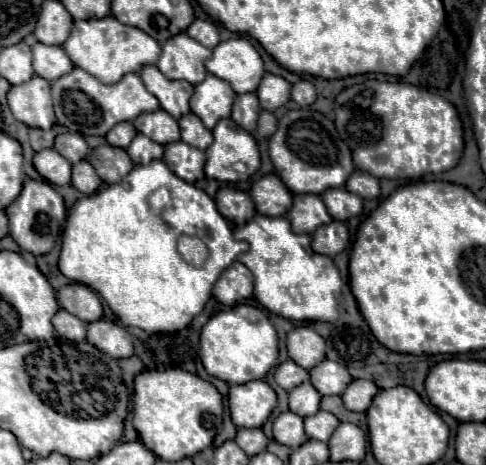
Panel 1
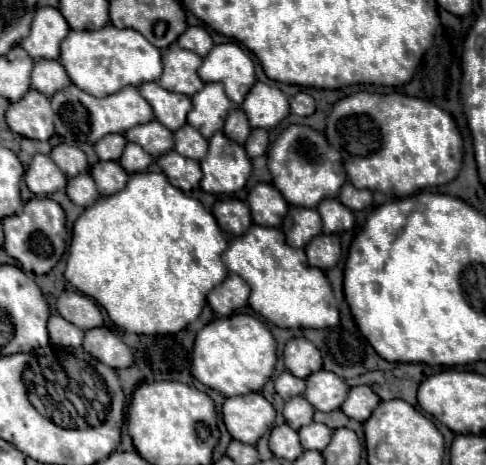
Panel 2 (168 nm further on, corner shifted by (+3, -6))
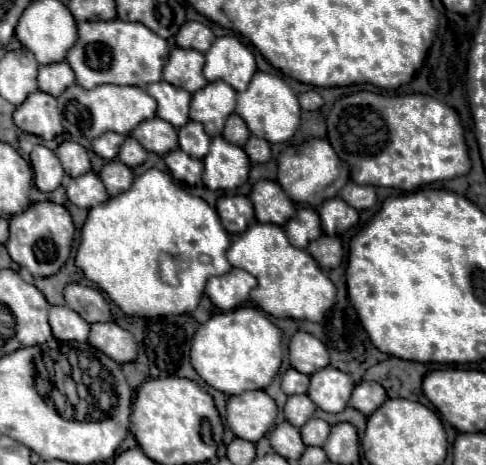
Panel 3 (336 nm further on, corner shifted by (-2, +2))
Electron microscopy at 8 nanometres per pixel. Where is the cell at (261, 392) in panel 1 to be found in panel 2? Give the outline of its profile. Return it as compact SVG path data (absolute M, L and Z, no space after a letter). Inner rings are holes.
M260 392L226 398L222 414L230 436L244 444L256 444L276 418L274 406Z

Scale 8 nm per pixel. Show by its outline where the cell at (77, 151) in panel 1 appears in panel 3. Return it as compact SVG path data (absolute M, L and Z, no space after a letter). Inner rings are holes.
M63 142L55 150L55 154L61 160L65 174L69 174L73 178L81 176L81 174L87 174L91 170L91 162L89 162L87 150L77 142Z

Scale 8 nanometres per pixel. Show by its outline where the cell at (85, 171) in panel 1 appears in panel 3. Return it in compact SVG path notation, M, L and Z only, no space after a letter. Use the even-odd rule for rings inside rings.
M87 172L83 176L71 178L67 186L67 198L71 204L79 208L87 208L87 210L109 200L107 190L103 188L103 182L99 180L95 172Z

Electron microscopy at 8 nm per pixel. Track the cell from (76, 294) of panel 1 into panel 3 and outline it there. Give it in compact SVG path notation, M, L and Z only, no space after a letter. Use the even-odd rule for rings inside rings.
M69 284L69 286L65 286L63 294L65 294L67 308L75 310L89 324L93 324L93 322L109 322L111 320L109 304L101 296L99 290L83 286L83 284Z

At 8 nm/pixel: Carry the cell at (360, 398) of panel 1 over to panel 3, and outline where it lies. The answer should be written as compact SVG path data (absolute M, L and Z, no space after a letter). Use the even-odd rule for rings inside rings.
M359 382L351 394L351 406L365 416L373 414L387 400L385 388L377 382Z

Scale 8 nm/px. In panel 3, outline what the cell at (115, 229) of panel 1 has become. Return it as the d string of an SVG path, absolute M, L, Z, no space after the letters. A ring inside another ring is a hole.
M151 168L145 174L137 176L127 192L109 198L107 204L101 204L99 208L91 208L87 222L81 230L81 244L77 250L75 264L83 270L85 278L95 282L101 290L105 290L109 298L125 314L139 318L143 316L155 318L155 316L193 312L199 304L199 298L203 296L205 280L209 276L217 276L231 270L231 264L227 262L225 256L227 248L229 248L229 234L221 226L217 212L205 200L191 196L183 188L179 188L169 176L169 172ZM161 252L179 254L181 262L185 264L177 272L179 278L177 286L169 286L157 278L157 256Z

